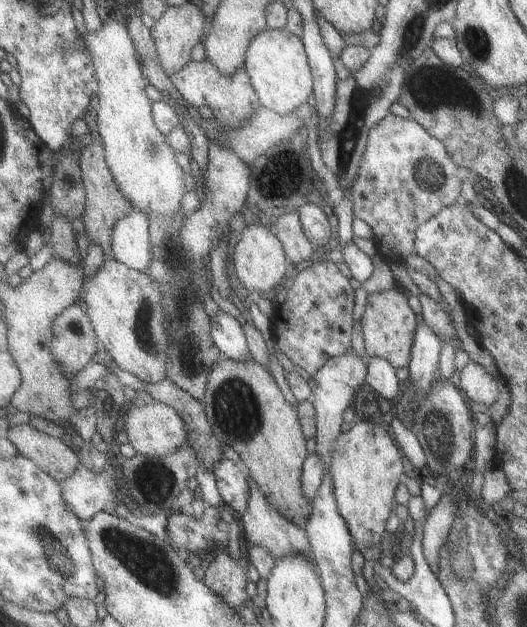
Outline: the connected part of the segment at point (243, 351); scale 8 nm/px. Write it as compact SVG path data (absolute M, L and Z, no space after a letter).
M222 310L213 320L213 338L225 356L236 361L246 361L251 358L245 330L239 321L225 310Z

